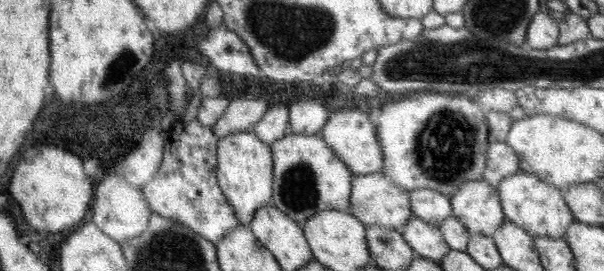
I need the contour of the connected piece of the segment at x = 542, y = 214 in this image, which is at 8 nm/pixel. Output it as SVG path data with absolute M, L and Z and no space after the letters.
M519 171L511 177L504 178L496 188L505 219L525 229L534 238L537 236L548 236L552 239L564 238L566 229L576 221L563 198L563 190L536 175Z

